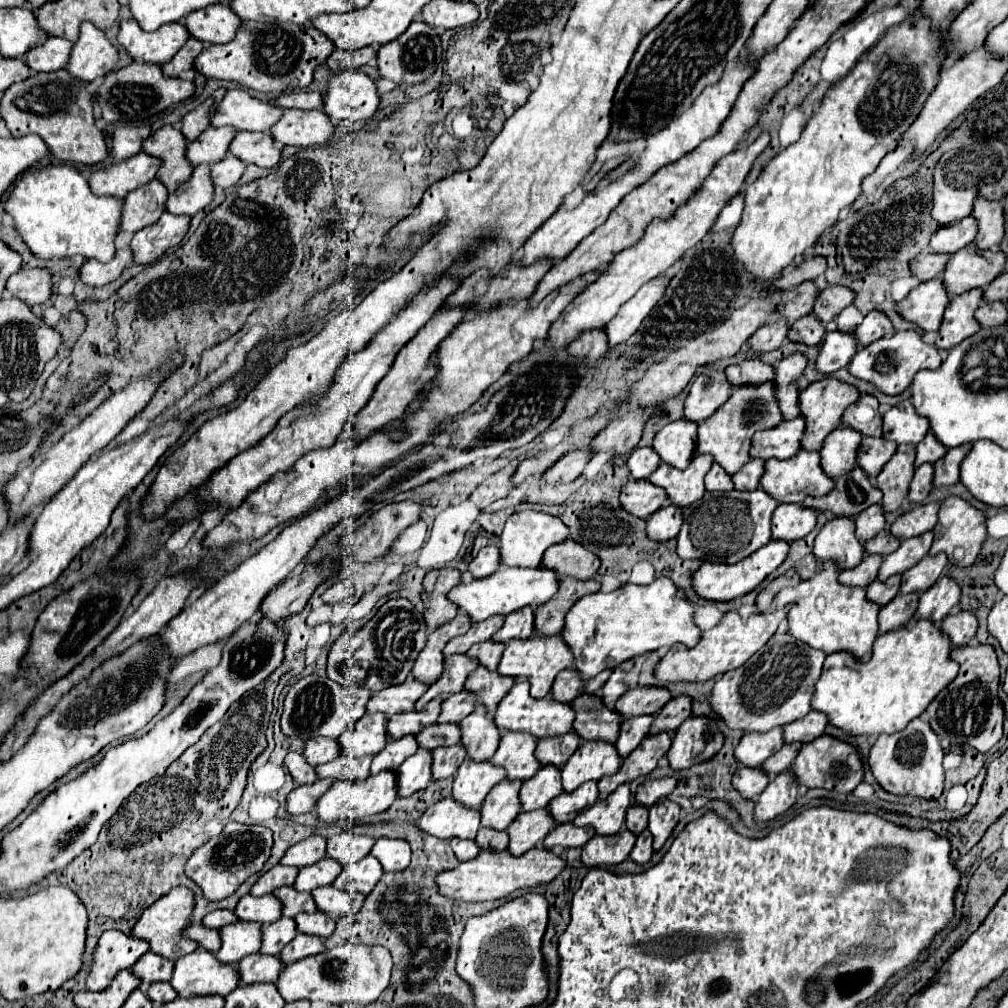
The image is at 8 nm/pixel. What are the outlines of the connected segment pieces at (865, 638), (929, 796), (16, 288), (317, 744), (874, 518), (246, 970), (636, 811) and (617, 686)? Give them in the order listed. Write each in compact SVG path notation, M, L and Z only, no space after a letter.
M828 565L818 571L812 579L784 589L774 597L776 609L790 607L788 611L788 633L810 645L812 649L820 649L826 655L844 651L852 653L858 661L868 661L872 653L872 645L878 633L878 611L876 603L866 601L866 589L860 587L846 587L838 583L838 569L836 565Z
M918 717L908 723L906 729L892 735L880 735L868 753L868 765L876 783L892 795L912 795L926 801L938 799L944 789L944 751L932 733L928 721Z
M20 269L8 279L6 289L26 305L46 303L52 295L50 273L46 269Z
M316 737L316 739L308 739L302 751L304 759L316 767L322 763L328 763L332 759L338 757L338 741L334 739L326 739L326 737Z
M872 505L864 509L864 513L860 513L854 523L856 523L856 537L864 543L884 529L884 511L880 505Z
M254 953L238 963L238 977L240 985L252 985L252 983L276 983L278 973L282 971L280 957L266 957L260 953Z
M634 805L626 813L626 829L632 831L634 835L640 835L648 825L648 809L642 805Z
M626 661L624 665L620 665L620 667L616 667L614 669L614 673L610 675L610 679L606 681L606 685L602 687L602 695L600 695L600 699L604 701L604 705L612 705L624 691L626 691L626 685L622 683L622 679L624 679L624 675L632 669L632 661Z

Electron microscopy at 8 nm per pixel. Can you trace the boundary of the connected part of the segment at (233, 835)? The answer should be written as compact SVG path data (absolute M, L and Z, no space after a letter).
M230 821L218 837L198 847L186 863L186 875L200 887L208 901L222 901L230 897L250 875L262 871L272 849L272 831L262 825L240 825Z

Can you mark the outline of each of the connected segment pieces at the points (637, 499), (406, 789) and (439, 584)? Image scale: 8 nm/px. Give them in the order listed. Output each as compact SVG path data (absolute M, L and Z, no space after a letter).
M628 481L622 487L620 493L620 505L624 511L632 513L634 517L646 519L660 507L668 505L668 495L664 495L664 489L650 485L648 481Z
M418 749L398 769L398 797L410 797L416 791L426 789L432 779L432 753Z
M442 567L430 571L424 579L422 603L424 603L424 621L428 625L428 633L438 629L440 625L452 621L456 617L456 605L448 603L446 593L460 583L460 571L452 567Z

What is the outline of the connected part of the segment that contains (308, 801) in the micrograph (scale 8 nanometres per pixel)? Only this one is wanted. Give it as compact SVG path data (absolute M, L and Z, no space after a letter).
M320 779L312 785L302 785L302 787L296 787L294 791L290 791L286 797L288 815L300 815L300 813L312 811L318 797L322 797L330 785L332 785L332 779Z

